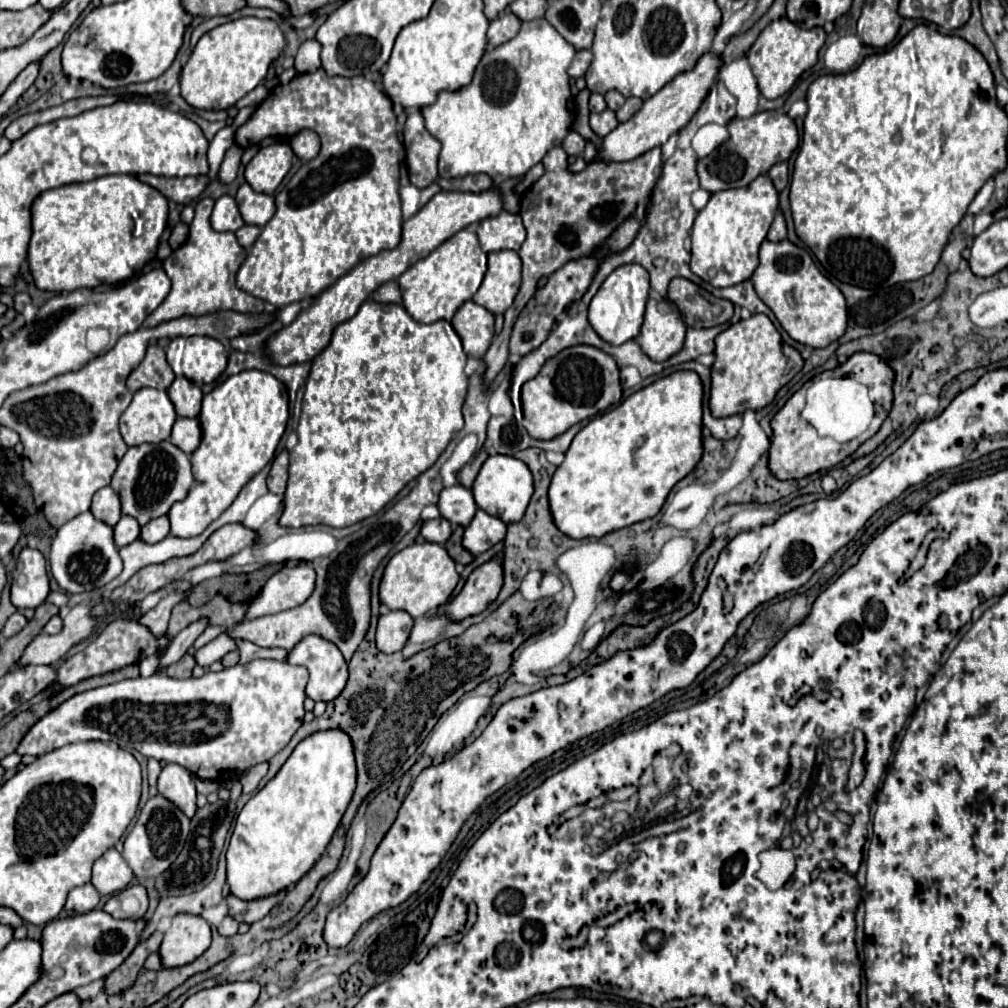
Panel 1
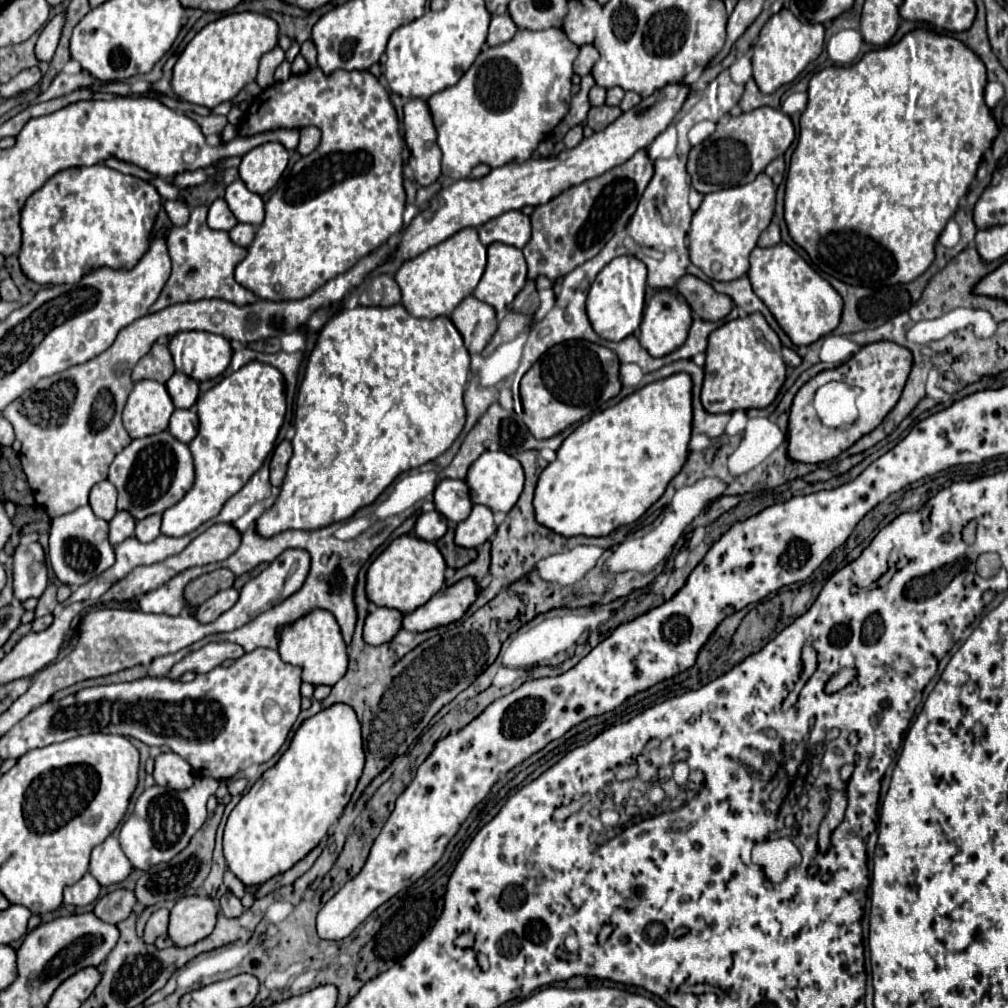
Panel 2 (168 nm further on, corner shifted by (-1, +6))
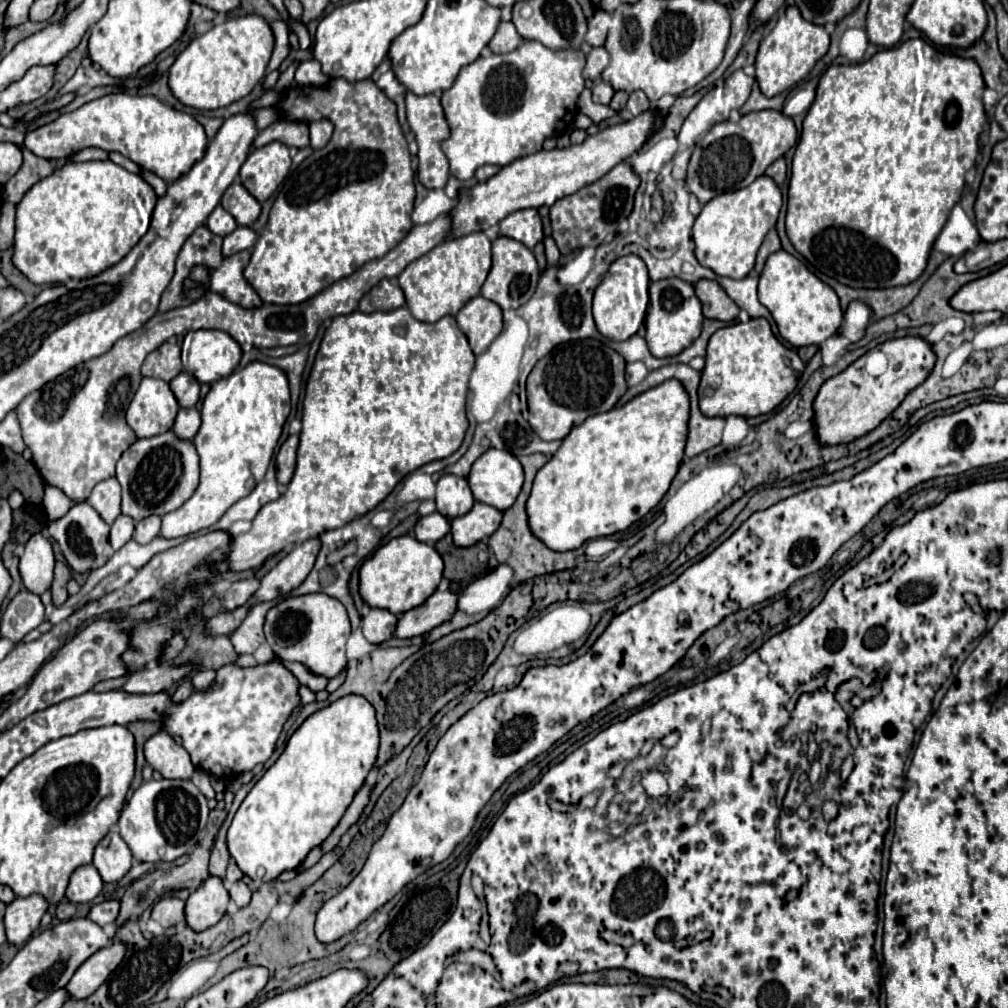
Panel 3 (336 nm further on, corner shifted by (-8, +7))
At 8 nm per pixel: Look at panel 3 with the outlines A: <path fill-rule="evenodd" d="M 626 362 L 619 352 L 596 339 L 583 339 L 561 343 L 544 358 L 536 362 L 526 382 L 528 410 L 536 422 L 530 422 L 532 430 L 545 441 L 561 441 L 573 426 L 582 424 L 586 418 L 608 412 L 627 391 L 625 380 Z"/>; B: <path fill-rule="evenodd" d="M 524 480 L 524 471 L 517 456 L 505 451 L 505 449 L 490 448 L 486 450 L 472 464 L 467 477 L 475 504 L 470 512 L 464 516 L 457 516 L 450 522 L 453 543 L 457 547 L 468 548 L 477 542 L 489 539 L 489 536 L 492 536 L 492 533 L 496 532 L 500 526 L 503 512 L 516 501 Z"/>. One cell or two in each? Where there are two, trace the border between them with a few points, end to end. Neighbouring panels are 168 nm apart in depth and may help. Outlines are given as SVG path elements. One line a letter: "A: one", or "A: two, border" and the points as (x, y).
A: one
B: two, border (475, 501), (488, 503), (502, 512)

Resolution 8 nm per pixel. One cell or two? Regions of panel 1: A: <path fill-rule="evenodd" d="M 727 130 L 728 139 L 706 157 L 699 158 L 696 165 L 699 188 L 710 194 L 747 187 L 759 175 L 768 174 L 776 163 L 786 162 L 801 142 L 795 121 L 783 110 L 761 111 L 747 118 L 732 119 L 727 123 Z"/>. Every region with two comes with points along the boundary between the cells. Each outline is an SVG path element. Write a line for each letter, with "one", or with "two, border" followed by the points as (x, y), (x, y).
A: one

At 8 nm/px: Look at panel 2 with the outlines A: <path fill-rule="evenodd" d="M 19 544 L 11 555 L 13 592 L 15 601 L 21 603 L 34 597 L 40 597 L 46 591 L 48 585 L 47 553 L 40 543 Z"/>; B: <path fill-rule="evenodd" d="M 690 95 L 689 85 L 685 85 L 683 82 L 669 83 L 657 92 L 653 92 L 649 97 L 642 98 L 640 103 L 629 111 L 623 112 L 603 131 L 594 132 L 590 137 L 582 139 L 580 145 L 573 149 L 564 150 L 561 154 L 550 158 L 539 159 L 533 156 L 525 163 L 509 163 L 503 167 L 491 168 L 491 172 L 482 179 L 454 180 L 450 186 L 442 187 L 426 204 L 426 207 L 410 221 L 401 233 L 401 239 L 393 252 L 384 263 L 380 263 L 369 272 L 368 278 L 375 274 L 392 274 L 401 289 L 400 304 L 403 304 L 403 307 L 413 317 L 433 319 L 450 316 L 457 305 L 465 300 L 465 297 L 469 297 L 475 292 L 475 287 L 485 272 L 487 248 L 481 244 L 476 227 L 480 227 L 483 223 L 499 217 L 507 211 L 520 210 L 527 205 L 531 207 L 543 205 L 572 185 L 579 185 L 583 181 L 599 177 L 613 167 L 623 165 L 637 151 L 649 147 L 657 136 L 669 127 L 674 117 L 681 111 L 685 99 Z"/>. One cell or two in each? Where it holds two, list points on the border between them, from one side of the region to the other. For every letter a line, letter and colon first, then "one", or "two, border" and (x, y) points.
A: one
B: two, border (475, 228), (467, 226), (457, 230), (406, 260), (392, 274)

